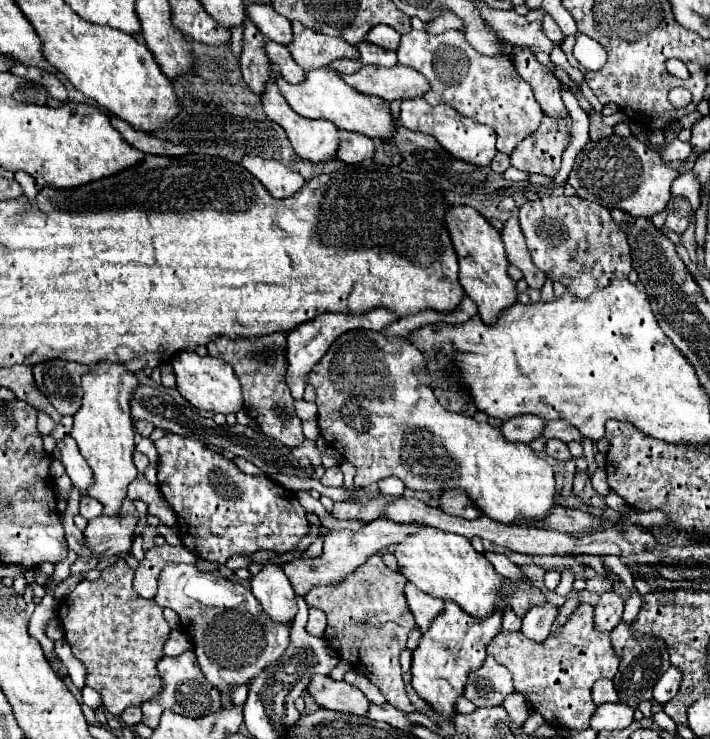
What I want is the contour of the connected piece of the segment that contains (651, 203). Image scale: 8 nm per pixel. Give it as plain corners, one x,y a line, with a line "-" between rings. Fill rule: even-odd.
610,135
600,141
588,141
578,153
568,183
576,189
582,199
598,201
602,207
626,211
634,217
652,217
670,201
670,185
678,177
678,171
662,163
654,149
646,147
636,137

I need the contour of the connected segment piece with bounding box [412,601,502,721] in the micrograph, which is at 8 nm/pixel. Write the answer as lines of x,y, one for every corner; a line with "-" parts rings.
446,601
444,613
432,621
430,629
420,639
418,649
412,653
412,687
446,721
452,721
458,715
454,705
464,693
468,673
484,663
486,647
500,631
500,623
502,611
494,611
488,619
474,619
454,601

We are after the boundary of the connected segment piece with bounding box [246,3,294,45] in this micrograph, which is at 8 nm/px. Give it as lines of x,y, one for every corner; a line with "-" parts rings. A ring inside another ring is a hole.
262,3
248,5
246,15
256,23
256,27
266,35
266,39
276,41
280,45
288,45
294,39
290,21
286,17
278,15
272,9
272,5
262,5

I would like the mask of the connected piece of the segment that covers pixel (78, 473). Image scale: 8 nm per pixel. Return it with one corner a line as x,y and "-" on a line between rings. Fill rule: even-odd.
66,435
64,439
56,441
56,447
58,447
60,453
62,453
62,455
60,455
60,461
64,463
68,477
70,477
72,483
80,489
80,493
86,495
88,487
94,483
94,477
92,477
92,469
88,467
86,459
84,459
82,453
78,451
76,441
74,441
70,435

